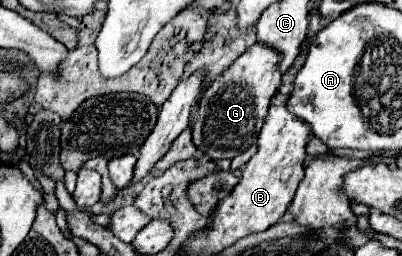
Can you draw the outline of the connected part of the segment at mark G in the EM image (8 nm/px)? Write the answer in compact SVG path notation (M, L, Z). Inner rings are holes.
M255 42L243 56L239 56L231 68L217 76L199 100L195 116L193 144L209 158L235 158L257 142L261 126L265 122L269 102L281 86L279 52Z

